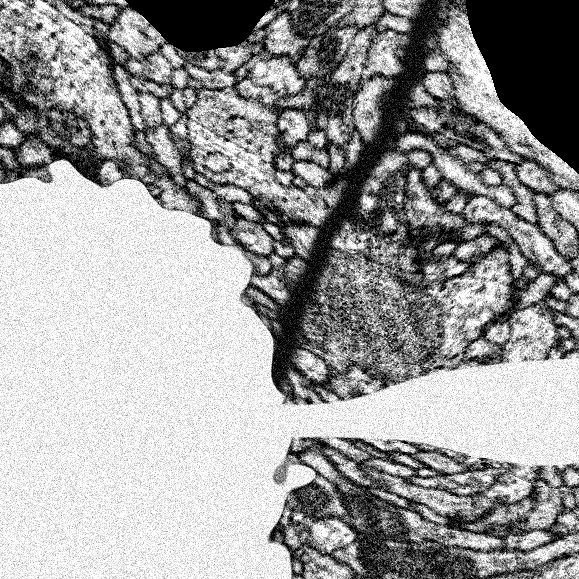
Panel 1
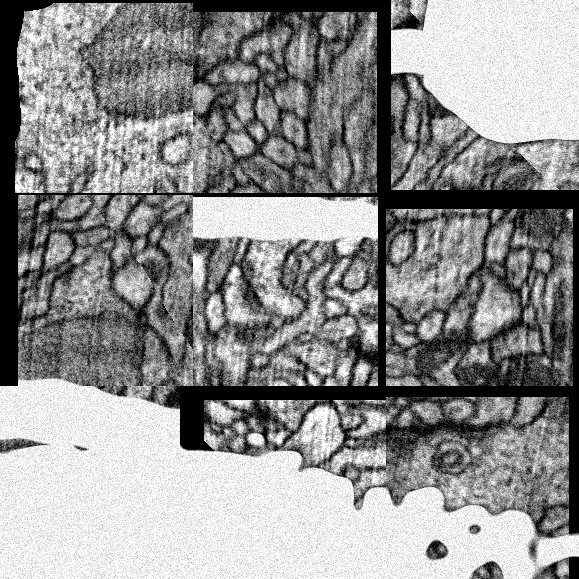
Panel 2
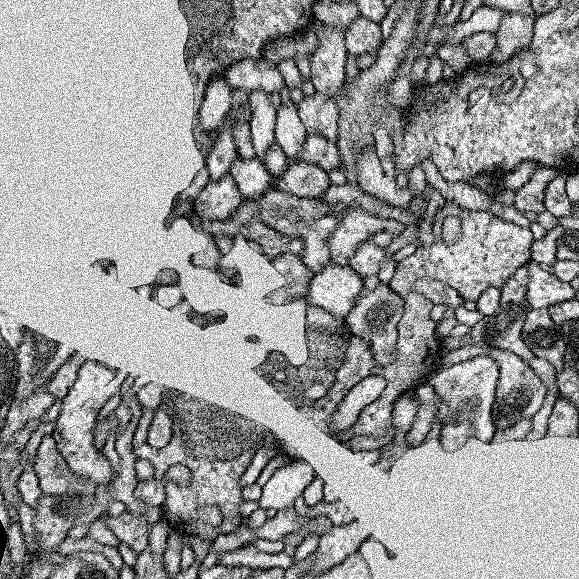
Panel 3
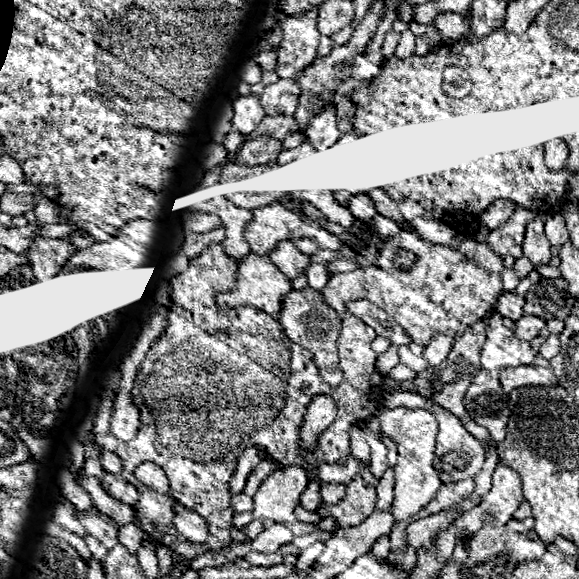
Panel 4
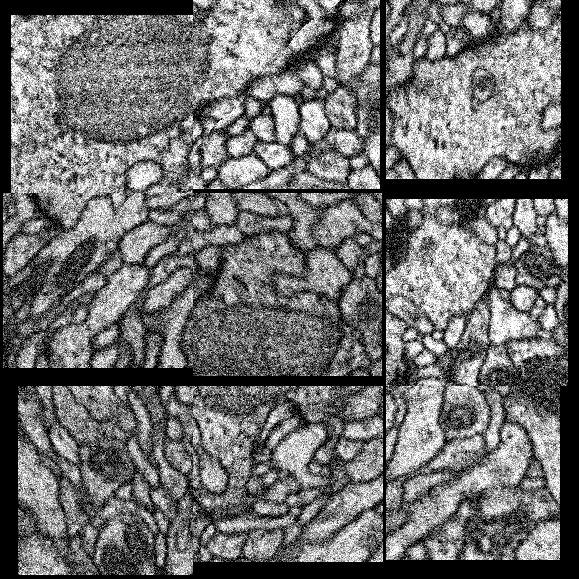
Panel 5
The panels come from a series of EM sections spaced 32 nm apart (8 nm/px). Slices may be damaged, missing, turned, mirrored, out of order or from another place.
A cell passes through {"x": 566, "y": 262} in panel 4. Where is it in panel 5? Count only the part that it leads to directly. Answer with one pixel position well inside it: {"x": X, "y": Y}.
{"x": 559, "y": 234}

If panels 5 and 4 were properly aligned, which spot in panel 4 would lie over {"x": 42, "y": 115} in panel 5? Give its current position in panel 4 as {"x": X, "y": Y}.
{"x": 79, "y": 90}

